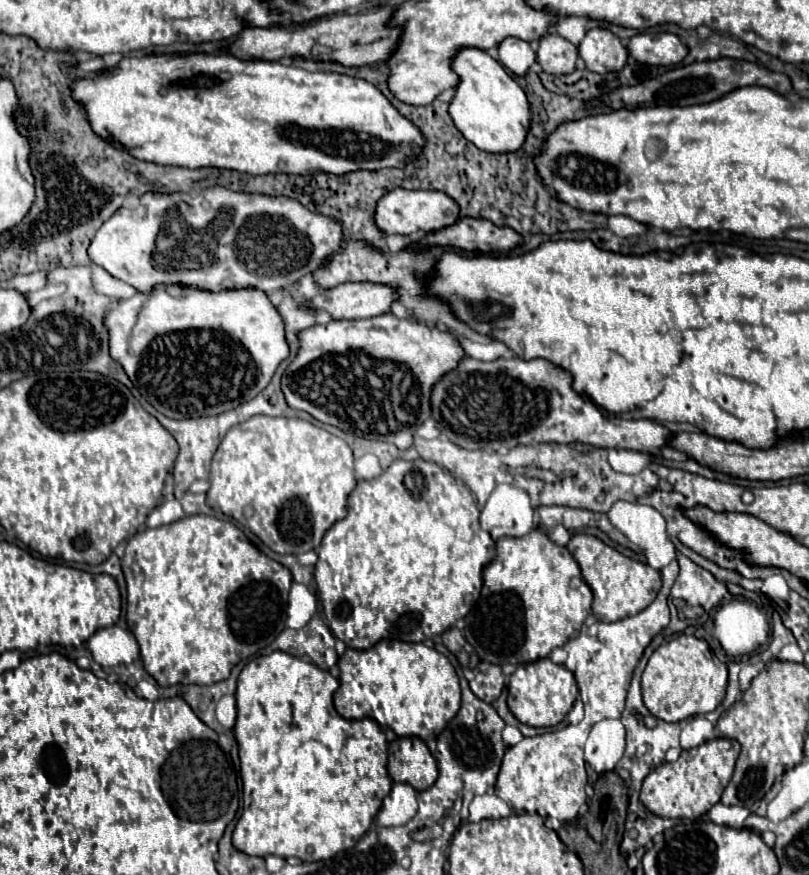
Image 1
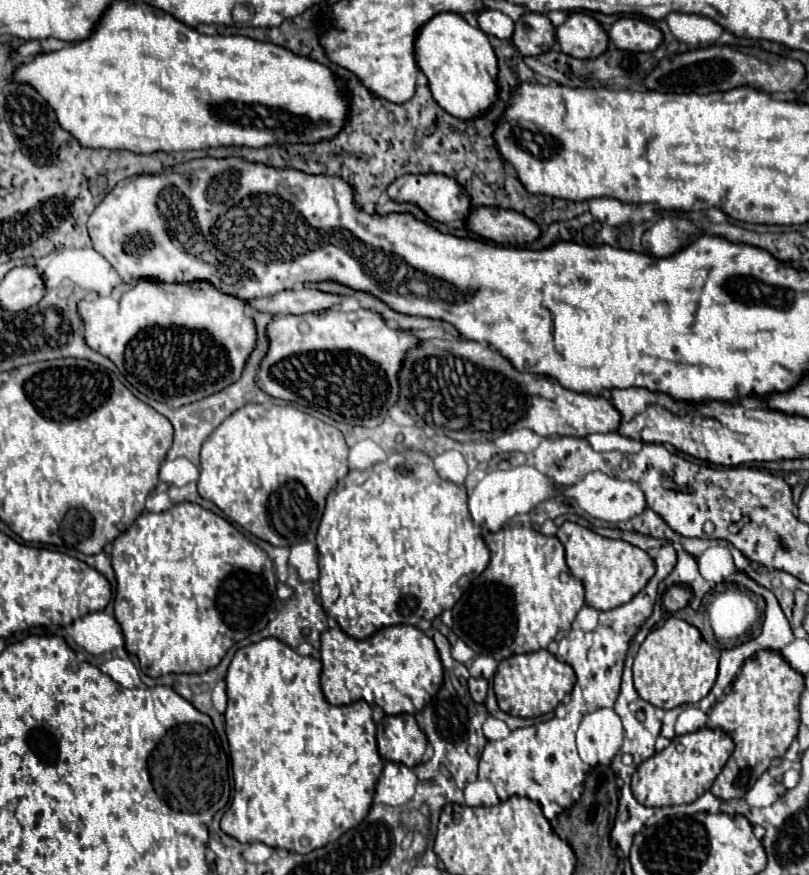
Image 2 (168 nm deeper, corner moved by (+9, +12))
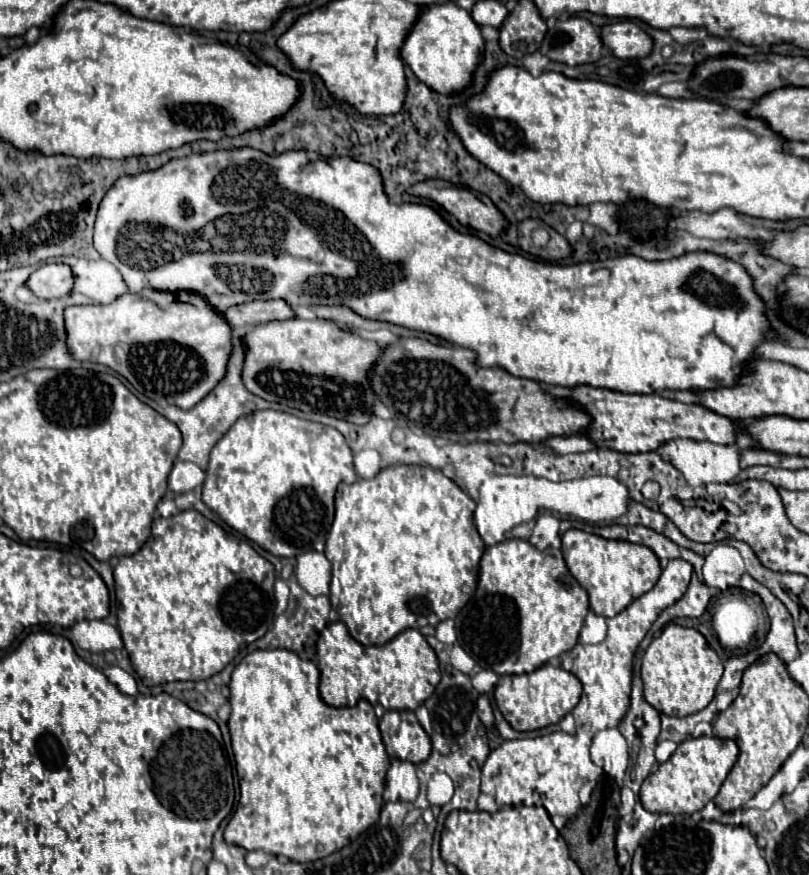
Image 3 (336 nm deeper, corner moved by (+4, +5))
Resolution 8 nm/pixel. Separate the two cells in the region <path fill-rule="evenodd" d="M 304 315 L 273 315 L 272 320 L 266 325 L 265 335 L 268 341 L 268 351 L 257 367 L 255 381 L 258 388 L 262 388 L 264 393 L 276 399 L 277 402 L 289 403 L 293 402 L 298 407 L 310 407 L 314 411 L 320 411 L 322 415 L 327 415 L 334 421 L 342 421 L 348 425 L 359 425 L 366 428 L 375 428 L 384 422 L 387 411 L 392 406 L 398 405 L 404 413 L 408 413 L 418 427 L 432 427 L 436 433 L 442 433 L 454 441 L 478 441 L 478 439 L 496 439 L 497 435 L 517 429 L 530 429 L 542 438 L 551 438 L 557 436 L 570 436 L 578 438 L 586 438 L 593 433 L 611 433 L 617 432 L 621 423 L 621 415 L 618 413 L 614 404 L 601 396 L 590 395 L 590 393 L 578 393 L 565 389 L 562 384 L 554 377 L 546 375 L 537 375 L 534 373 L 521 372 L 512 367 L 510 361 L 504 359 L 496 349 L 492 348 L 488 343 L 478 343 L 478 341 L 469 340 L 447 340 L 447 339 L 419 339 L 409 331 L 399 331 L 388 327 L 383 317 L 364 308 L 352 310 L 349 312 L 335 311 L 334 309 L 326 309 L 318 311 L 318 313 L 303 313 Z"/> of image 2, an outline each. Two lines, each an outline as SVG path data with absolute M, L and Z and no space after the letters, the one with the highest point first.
M330 308L303 314L273 315L266 325L268 351L257 367L257 387L277 402L293 402L298 407L304 405L334 421L366 428L381 425L388 409L398 402L398 371L401 370L406 351L413 350L419 339L412 332L391 329L378 313L364 308L347 313Z
M424 339L406 351L398 371L399 395L396 405L408 413L418 427L432 427L454 441L496 439L497 435L517 429L530 429L542 438L570 436L586 438L593 433L617 432L621 415L614 404L601 396L565 389L554 377L521 372L512 367L488 343L469 340Z

